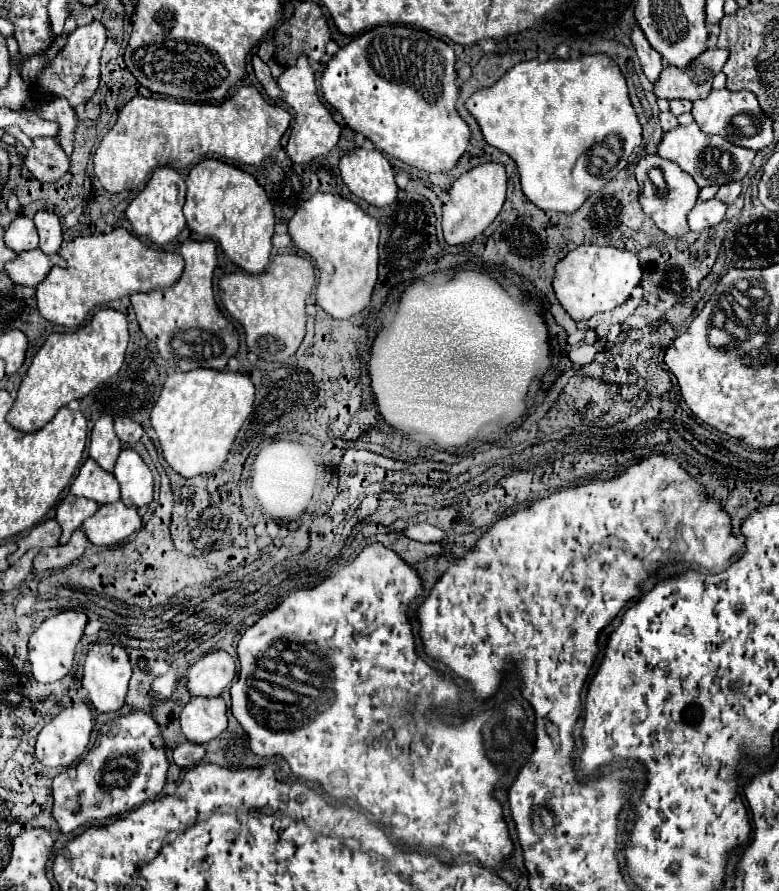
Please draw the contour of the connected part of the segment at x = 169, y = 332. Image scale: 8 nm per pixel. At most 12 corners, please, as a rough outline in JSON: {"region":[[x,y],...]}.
{"region":[[186,240],[172,288],[132,294],[180,370],[226,370],[240,334],[214,300],[212,240]]}

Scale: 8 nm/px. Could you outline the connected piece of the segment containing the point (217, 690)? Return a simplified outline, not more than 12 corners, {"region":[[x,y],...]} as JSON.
{"region":[[216,650],[186,670],[190,696],[220,696],[236,664]]}

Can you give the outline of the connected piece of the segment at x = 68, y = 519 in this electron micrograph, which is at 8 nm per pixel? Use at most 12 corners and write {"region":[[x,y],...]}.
{"region":[[64,496],[56,510],[62,526],[60,542],[98,510],[98,502]]}

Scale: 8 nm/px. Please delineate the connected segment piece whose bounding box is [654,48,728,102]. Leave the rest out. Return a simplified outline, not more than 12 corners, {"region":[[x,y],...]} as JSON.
{"region":[[706,50],[678,70],[666,66],[658,98],[708,98],[728,50]]}

